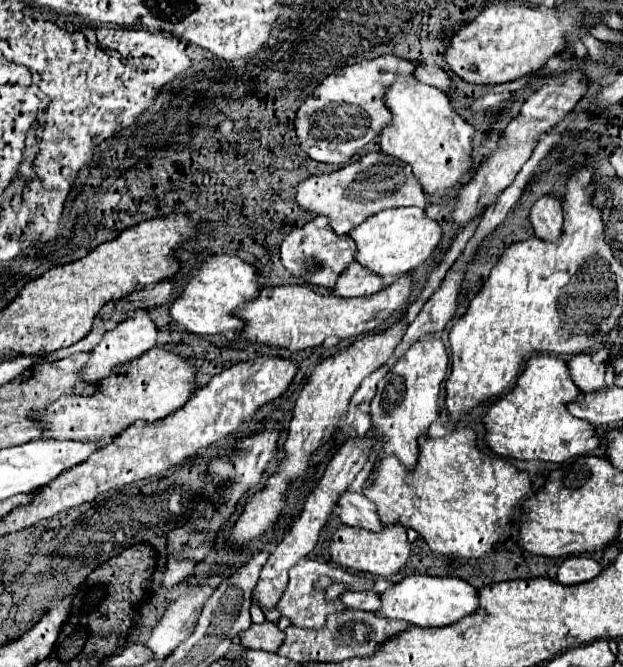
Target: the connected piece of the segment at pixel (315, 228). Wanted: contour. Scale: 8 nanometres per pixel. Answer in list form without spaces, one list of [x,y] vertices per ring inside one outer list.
[[[324,216],[310,220],[302,228],[294,228],[280,246],[282,264],[290,274],[302,278],[308,284],[324,286],[324,288],[334,286],[340,272],[350,262],[354,262],[354,254],[356,254],[354,240],[350,236],[336,236],[328,224],[328,218],[324,218]]]

